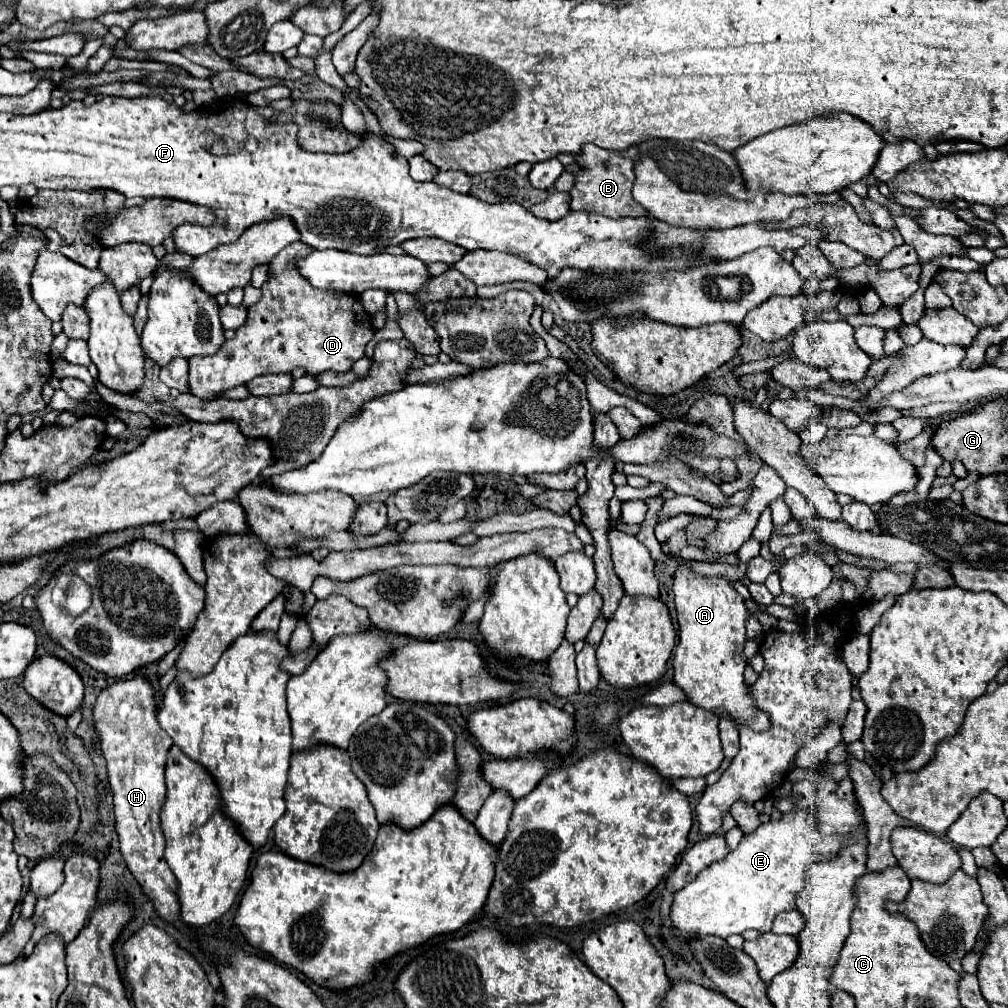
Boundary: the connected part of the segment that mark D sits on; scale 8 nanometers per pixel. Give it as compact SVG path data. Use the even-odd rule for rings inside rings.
M293 242L291 246L281 250L275 256L275 270L279 270L279 274L275 274L275 278L271 278L271 282L267 282L267 286L261 286L263 298L257 304L249 306L247 322L237 330L235 338L227 340L219 348L219 354L213 354L207 358L191 358L189 390L193 396L197 396L201 400L215 400L215 398L221 398L223 392L251 382L255 376L291 372L299 366L305 368L309 374L321 374L327 370L347 372L365 354L365 346L373 338L375 328L371 324L371 316L363 310L359 298L353 294L347 296L341 292L315 290L315 288L311 288L309 282L303 282L303 278L299 278L299 274L295 274L295 270L291 270L291 266L287 266L287 262L291 262L291 258L297 258L299 254L309 254L309 252L311 252L311 246L303 246L301 242Z

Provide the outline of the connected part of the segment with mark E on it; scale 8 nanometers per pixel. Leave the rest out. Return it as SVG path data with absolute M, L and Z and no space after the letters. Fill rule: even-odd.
M793 810L783 814L777 822L761 824L753 834L745 836L735 852L729 852L723 860L707 866L693 882L673 896L671 904L671 926L685 940L699 940L705 936L727 938L745 930L769 932L777 914L795 910L795 898L803 890L803 874L811 862L835 858L839 850L839 838L819 836L815 822L811 822L811 810Z

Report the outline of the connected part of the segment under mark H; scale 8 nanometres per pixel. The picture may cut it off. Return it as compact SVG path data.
M143 676L111 684L99 694L93 708L93 718L95 728L101 736L103 756L107 760L107 774L115 802L115 830L127 868L141 884L143 892L153 900L159 916L163 916L177 928L187 928L183 922L179 922L177 882L163 858L165 838L159 814L165 802L163 770L167 750L173 742L171 738L167 738L167 732L161 730L157 722L153 686Z

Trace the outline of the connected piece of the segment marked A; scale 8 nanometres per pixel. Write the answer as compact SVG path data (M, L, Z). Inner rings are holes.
M683 562L675 572L673 592L675 592L675 608L677 608L677 622L679 622L679 644L673 656L673 670L675 670L673 682L685 692L687 700L693 706L699 706L715 714L719 720L731 718L737 726L751 726L751 730L755 732L767 730L771 726L771 720L763 710L757 708L755 700L751 698L751 688L743 682L743 670L747 666L747 658L743 654L745 622L749 618L743 598L731 588L729 580L693 574L687 568L687 562Z

